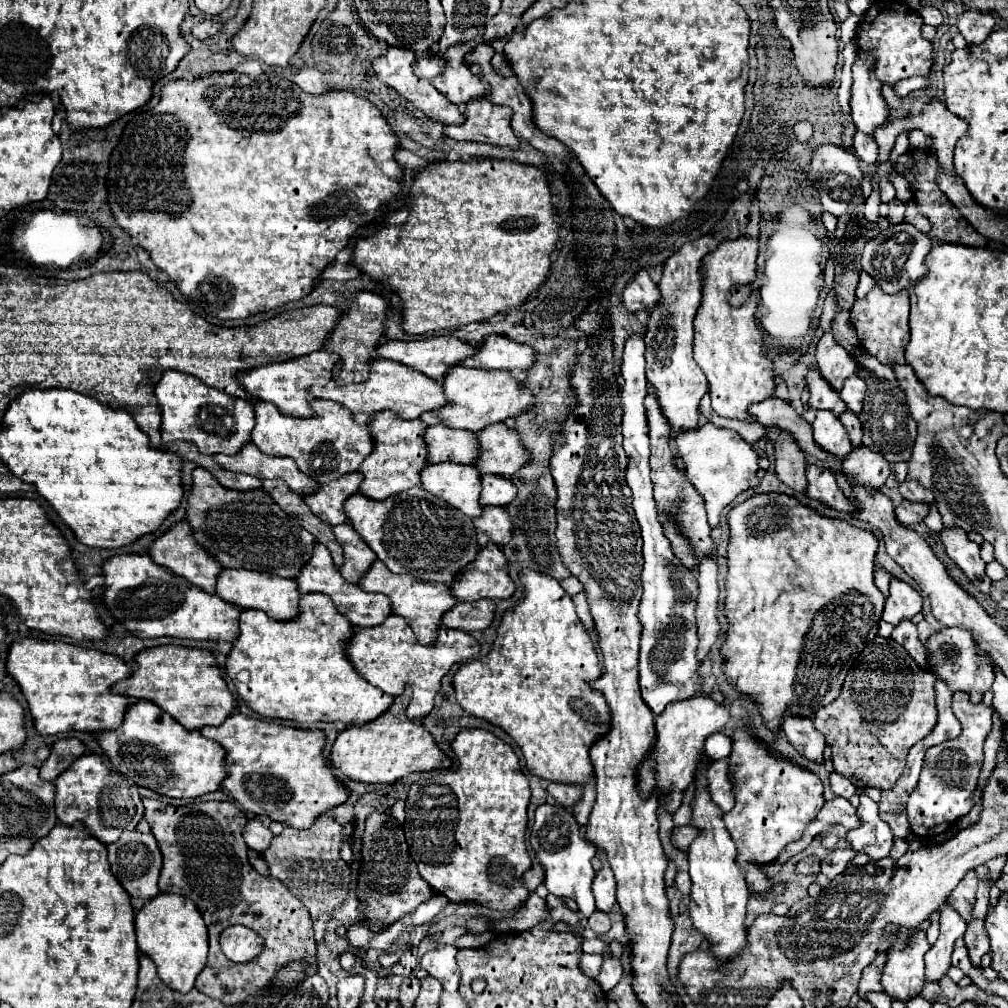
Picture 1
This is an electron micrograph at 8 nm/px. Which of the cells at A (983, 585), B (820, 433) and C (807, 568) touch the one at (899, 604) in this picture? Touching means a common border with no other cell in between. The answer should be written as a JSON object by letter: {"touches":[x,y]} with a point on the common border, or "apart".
{"A":"apart","B":"apart","C":{"touches":[883,608]}}

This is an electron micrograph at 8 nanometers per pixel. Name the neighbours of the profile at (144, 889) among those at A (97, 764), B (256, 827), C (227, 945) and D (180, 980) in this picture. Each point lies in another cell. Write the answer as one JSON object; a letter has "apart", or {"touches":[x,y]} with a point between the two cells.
{"A":{"touches":[120,836]},"B":"apart","C":"apart","D":{"touches":[153,896]}}

